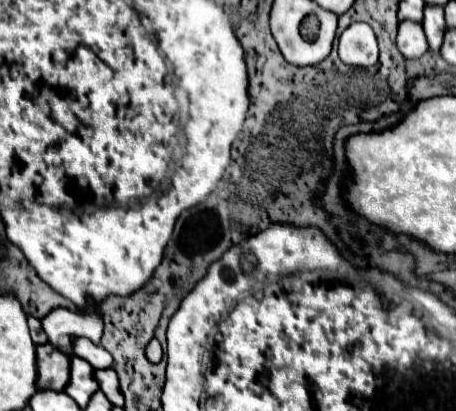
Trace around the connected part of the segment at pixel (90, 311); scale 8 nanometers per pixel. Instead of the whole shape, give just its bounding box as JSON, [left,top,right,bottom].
[41,307,103,345]

